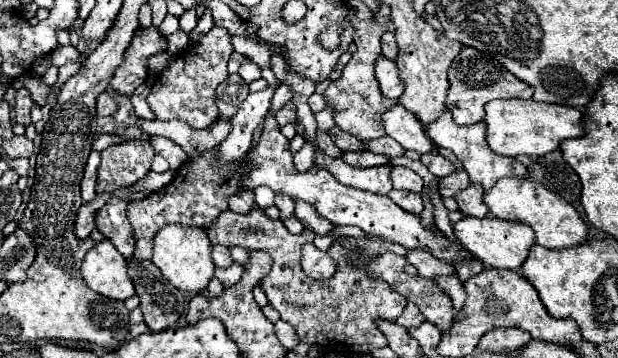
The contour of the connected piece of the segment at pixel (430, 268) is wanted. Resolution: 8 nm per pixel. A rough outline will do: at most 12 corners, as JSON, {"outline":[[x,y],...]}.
{"outline":[[409,249],[405,257],[419,275],[433,279],[453,273],[453,265],[423,249]]}

